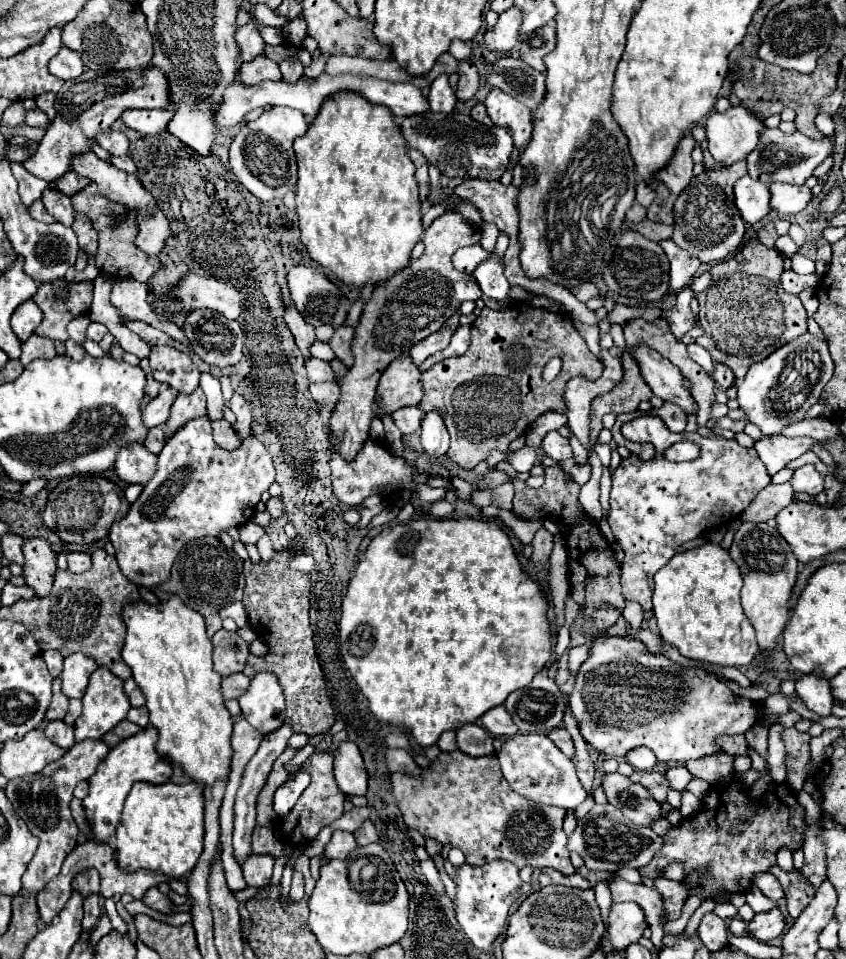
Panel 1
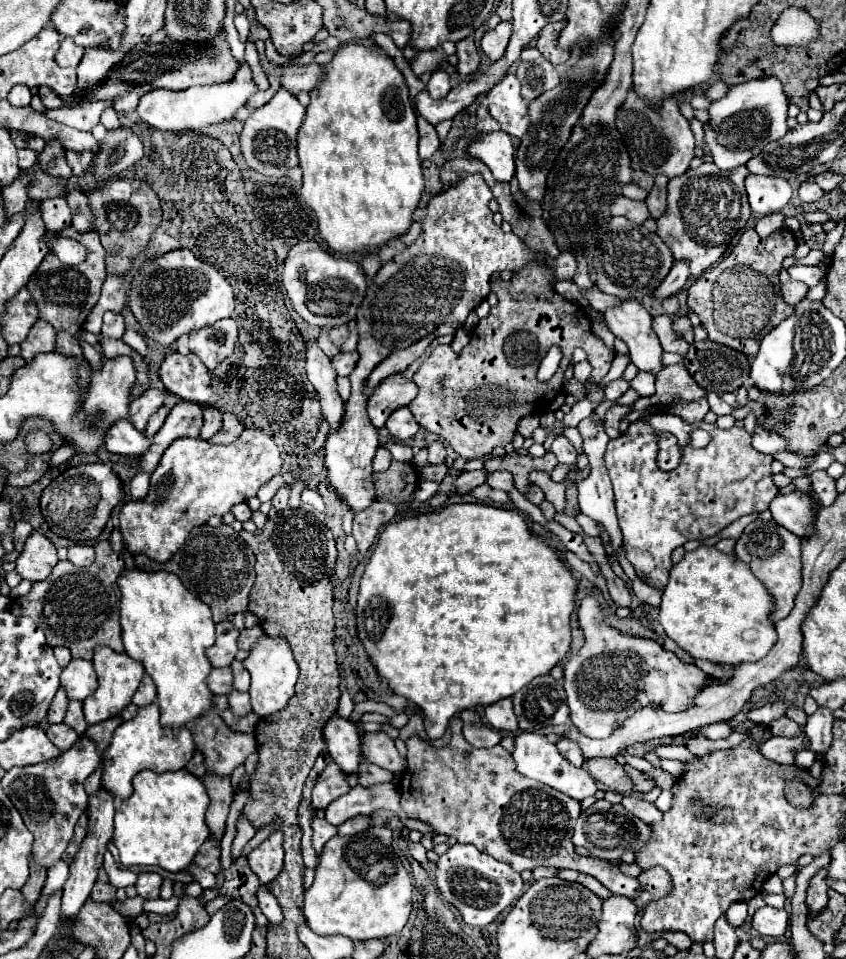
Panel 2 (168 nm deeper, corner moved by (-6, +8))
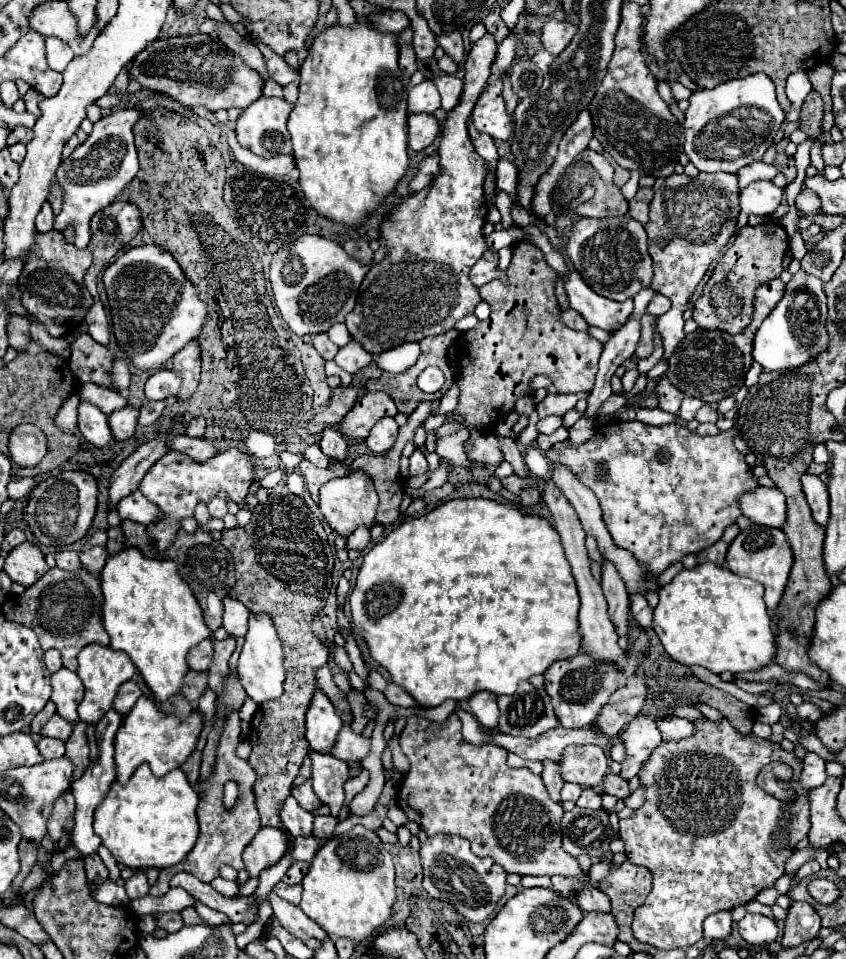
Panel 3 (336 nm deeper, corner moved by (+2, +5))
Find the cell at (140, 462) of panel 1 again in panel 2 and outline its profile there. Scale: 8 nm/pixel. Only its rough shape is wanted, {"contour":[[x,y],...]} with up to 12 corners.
{"contour":[[126,419],[106,431],[110,453],[142,455],[150,439]]}

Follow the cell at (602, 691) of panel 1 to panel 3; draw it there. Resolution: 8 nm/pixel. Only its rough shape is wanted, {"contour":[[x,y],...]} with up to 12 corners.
{"contour":[[590,654],[554,662],[546,692],[564,728],[590,728],[622,668]]}

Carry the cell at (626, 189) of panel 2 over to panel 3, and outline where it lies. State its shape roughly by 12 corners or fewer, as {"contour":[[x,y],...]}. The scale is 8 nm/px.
{"contour":[[586,150],[588,162],[600,178],[612,184],[612,164],[592,150]]}

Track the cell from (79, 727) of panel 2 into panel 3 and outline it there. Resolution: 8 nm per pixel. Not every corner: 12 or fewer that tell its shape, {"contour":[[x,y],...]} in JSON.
{"contour":[[60,714],[42,728],[42,736],[68,740],[74,724]]}

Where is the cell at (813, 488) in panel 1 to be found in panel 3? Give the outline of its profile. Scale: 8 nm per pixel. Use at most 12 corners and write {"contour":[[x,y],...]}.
{"contour":[[814,474],[802,476],[802,490],[818,524],[826,526],[828,488]]}

